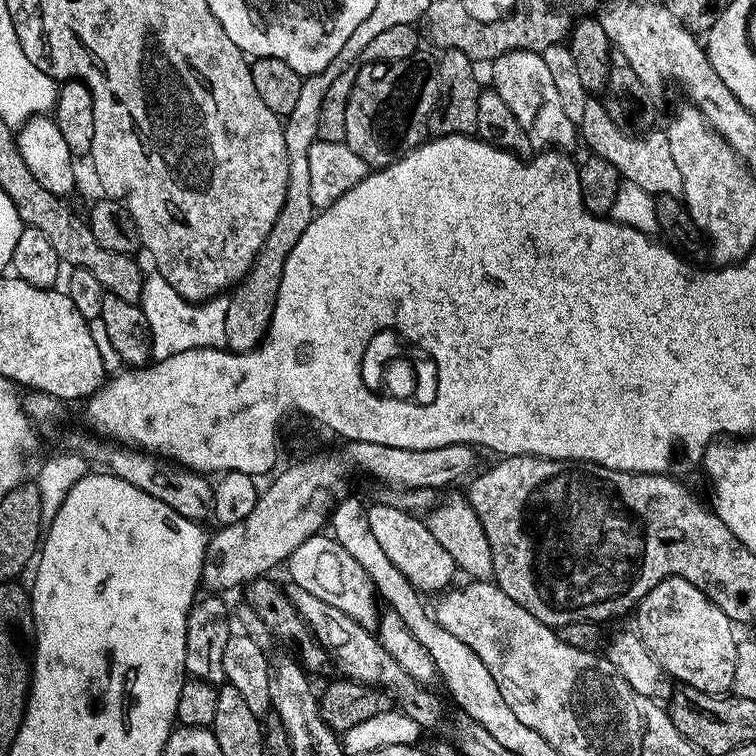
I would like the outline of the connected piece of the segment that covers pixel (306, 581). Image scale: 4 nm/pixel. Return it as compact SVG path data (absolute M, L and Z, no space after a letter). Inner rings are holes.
M331 535L308 536L288 557L286 561L287 568L289 574L292 575L291 583L295 587L306 590L309 594L314 594L314 598L322 598L322 602L326 602L326 606L334 606L334 610L342 610L342 614L354 618L354 622L358 622L364 628L372 630L377 627L376 600L378 604L378 593L376 585L366 574L366 570L362 570L362 566L358 566L358 561L352 555L346 554L346 550Z

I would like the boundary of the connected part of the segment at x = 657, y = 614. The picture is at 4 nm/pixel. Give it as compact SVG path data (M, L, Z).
M677 576L666 578L641 598L634 609L635 616L634 628L640 641L673 681L691 682L698 690L713 694L731 689L738 636L732 633L733 621L698 586Z

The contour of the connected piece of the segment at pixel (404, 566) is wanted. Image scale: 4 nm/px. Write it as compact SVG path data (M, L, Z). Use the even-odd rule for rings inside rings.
M377 502L369 507L368 517L370 530L374 530L374 538L382 545L386 558L390 558L390 562L394 562L394 566L398 566L398 570L406 574L417 592L440 594L453 583L452 575L457 575L458 572L454 558L446 554L446 549L434 539L434 534L430 534L427 523L419 515L403 512L393 504Z

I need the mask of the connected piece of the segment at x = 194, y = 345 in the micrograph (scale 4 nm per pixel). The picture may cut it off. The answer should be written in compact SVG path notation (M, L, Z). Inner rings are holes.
M152 272L145 277L141 305L145 307L150 354L155 361L165 360L185 350L220 350L226 346L226 309L229 304L225 295L221 294L203 302L186 300L163 275Z

